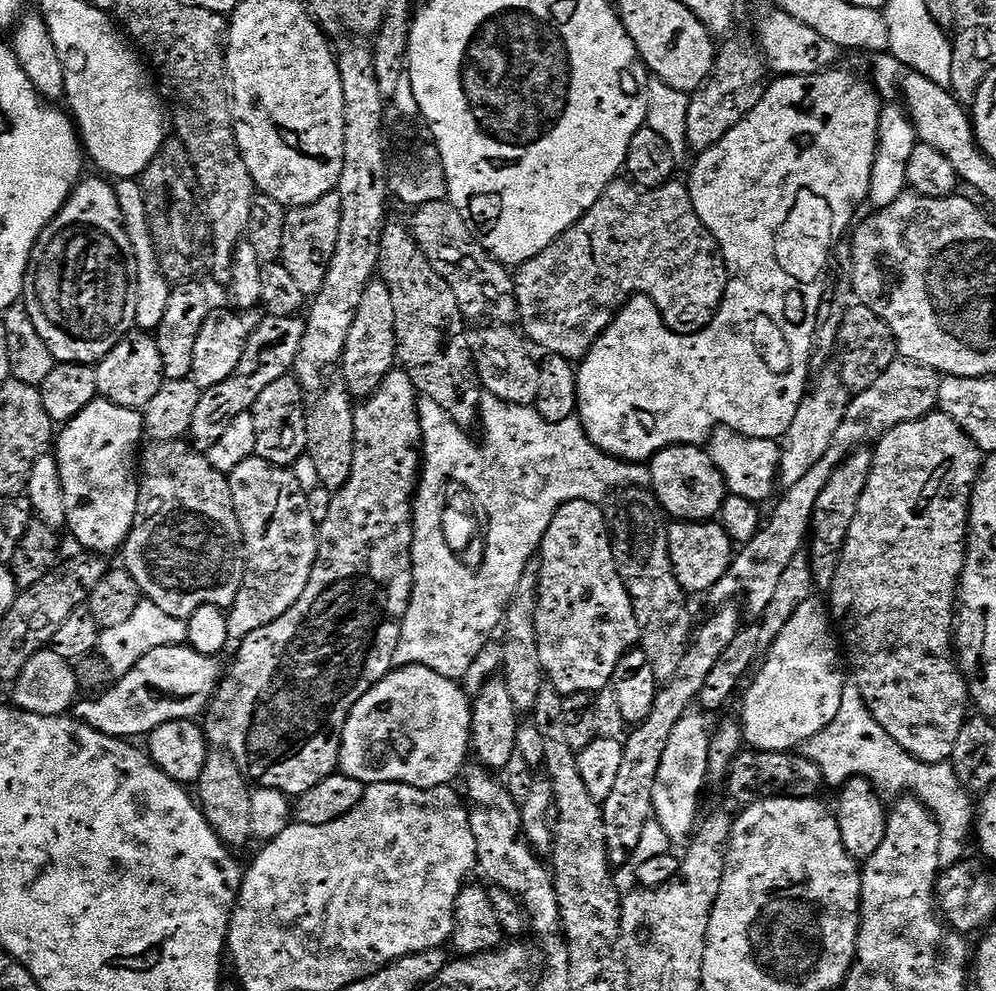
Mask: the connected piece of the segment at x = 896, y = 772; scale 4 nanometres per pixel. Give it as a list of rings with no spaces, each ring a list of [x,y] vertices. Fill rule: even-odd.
[[[845,683],[838,718],[834,718],[834,722],[827,724],[802,745],[802,755],[814,762],[818,770],[822,770],[825,785],[842,786],[847,780],[860,776],[870,781],[881,797],[900,798],[907,794],[921,800],[947,835],[949,832],[952,836],[960,836],[963,832],[973,831],[974,800],[959,781],[951,763],[927,764],[902,750],[902,746],[898,746],[898,742],[894,742],[894,738],[882,730],[874,714],[870,714],[855,683]]]

